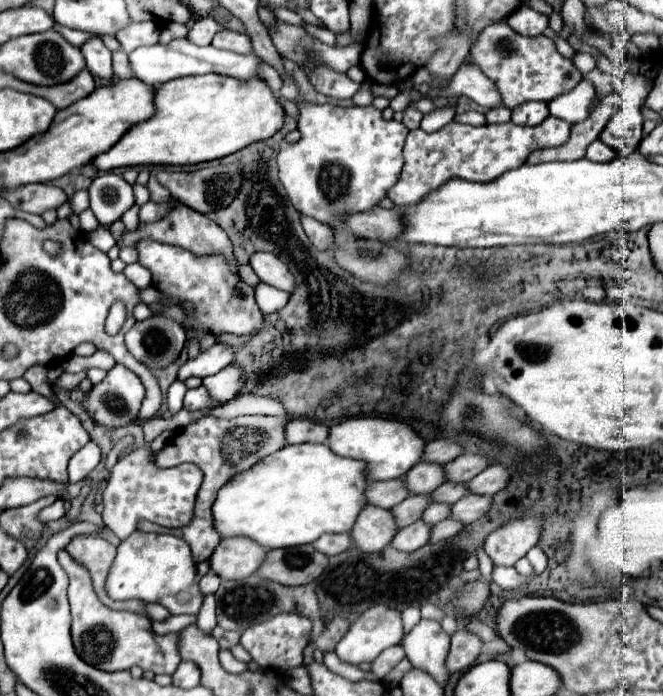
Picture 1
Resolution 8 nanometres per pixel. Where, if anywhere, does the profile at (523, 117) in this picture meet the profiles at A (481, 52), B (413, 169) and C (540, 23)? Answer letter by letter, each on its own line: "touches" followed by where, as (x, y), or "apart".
A: touches (529, 101)
B: touches (529, 125)
C: apart

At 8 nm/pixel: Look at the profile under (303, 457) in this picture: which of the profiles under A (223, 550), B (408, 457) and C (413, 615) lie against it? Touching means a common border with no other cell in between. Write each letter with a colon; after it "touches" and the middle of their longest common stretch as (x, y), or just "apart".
A: touches (249, 538)
B: touches (350, 457)
C: apart

